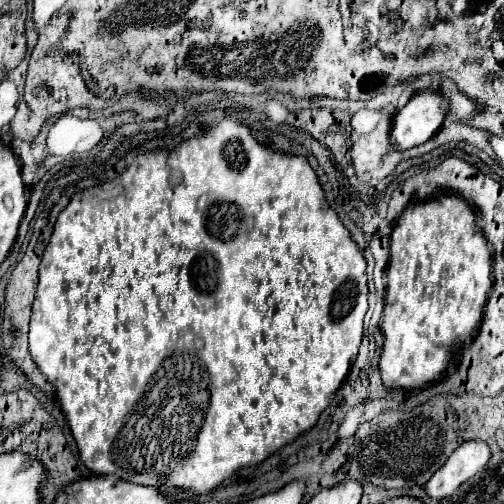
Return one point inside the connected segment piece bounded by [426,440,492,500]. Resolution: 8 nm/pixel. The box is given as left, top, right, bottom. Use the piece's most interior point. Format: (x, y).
(470, 457)

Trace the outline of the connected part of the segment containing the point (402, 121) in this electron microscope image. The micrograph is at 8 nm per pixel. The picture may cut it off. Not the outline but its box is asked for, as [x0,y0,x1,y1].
[392,92,444,150]

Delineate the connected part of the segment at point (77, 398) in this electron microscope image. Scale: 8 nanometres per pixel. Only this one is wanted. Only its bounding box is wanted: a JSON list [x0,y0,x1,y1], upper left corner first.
[28,118,368,494]

